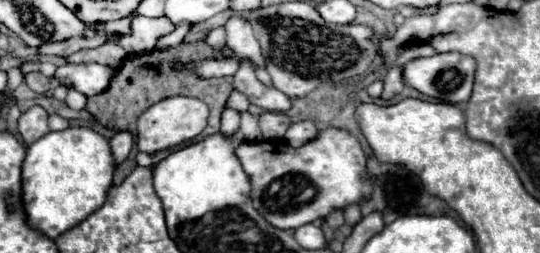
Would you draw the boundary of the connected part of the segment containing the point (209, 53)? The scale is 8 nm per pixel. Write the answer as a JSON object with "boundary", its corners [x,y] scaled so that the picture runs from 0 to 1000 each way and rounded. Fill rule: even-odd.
{"boundary":[[[363,162],[363,170],[333,170],[326,186],[311,186],[311,194],[285,194],[285,202],[267,202],[267,209],[248,209],[237,217],[226,257],[215,273],[211,304],[204,312],[204,344],[174,383],[163,383],[159,407],[159,439],[167,439],[189,494],[215,510],[215,518],[252,518],[252,470],[278,423],[285,415],[285,399],[296,399],[300,383],[319,383],[319,375],[348,375],[348,383],[363,383],[385,407],[389,423],[389,478],[385,478],[385,510],[381,534],[404,526],[407,518],[407,455],[415,439],[415,415],[426,383],[426,368],[433,360],[430,344],[430,304],[396,304],[396,312],[374,312],[352,281],[330,281],[322,273],[326,249],[333,241],[337,257],[352,257],[352,249],[367,249],[367,241],[381,241],[381,233],[419,233],[430,225],[430,202],[422,186],[400,202],[389,178],[381,178],[378,162]]]}

